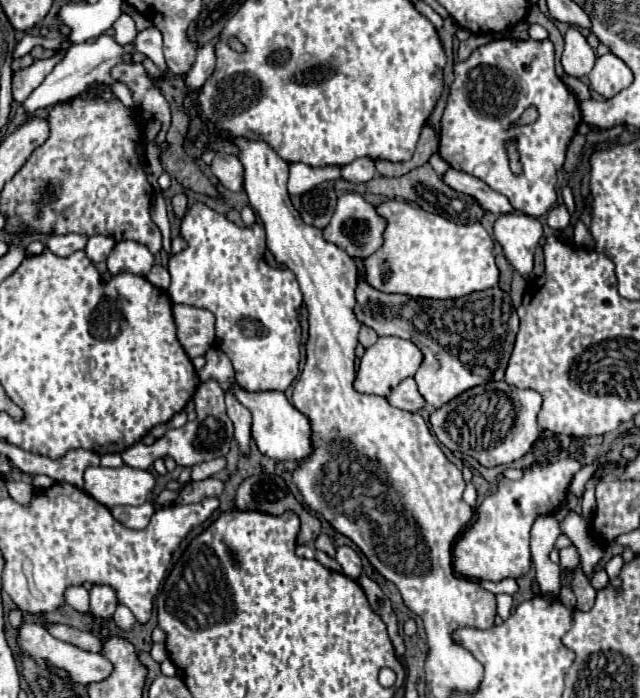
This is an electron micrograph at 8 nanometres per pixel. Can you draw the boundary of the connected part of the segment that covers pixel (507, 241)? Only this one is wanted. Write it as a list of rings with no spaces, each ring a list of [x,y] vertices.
[[[510,212],[494,222],[494,236],[500,242],[508,262],[528,280],[534,250],[542,238],[542,224],[534,216]]]

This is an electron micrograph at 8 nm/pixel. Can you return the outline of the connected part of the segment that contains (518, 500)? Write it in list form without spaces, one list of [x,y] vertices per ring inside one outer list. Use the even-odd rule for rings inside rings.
[[[560,458],[552,464],[544,464],[544,466],[534,466],[532,470],[528,470],[520,480],[508,480],[502,478],[498,484],[498,492],[490,494],[480,506],[478,506],[478,518],[470,524],[470,528],[458,538],[456,546],[454,546],[454,568],[458,574],[472,578],[472,580],[502,580],[506,576],[518,578],[522,574],[526,574],[530,570],[530,526],[536,520],[536,516],[540,514],[554,514],[558,510],[558,506],[562,504],[566,492],[568,492],[568,484],[572,480],[572,476],[580,470],[580,462],[574,458]]]

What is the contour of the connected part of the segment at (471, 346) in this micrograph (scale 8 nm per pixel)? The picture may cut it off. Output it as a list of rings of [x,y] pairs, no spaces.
[[[362,280],[358,282],[356,288],[354,314],[360,324],[372,328],[378,336],[400,336],[414,342],[420,348],[424,358],[414,380],[424,400],[434,408],[450,402],[460,392],[472,386],[486,384],[490,380],[502,380],[518,332],[518,314],[510,302],[510,294],[506,294],[498,286],[482,292],[472,292],[456,300],[426,300],[426,298],[410,298],[404,294],[384,294],[372,288],[370,284],[364,284]]]

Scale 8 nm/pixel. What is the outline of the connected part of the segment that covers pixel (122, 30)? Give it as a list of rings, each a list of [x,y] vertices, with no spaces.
[[[122,14],[122,16],[114,22],[114,32],[116,32],[116,34],[114,34],[116,42],[120,42],[120,44],[132,42],[132,38],[134,38],[134,34],[136,34],[136,26],[134,26],[132,16]]]

